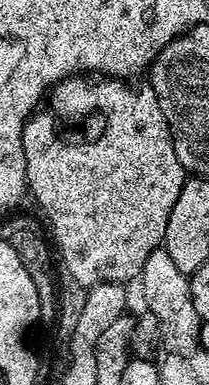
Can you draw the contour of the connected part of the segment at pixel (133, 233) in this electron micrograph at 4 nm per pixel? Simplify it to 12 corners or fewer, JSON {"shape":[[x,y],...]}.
{"shape":[[71,78],[22,131],[87,290],[141,277],[188,178],[149,86]]}

